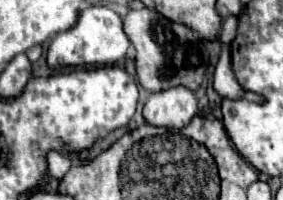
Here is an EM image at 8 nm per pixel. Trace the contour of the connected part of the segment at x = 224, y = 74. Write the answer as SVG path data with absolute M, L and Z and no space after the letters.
M222 45L222 55L220 55L220 61L216 65L216 73L214 73L214 89L224 99L245 98L257 103L264 101L260 95L244 91L242 85L236 81L232 65L230 65L230 47L228 45Z

